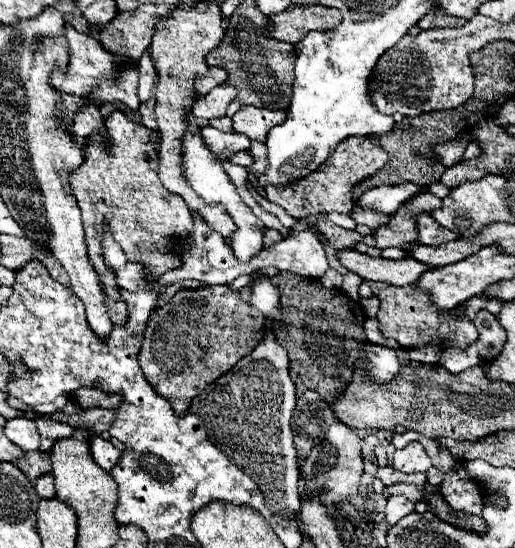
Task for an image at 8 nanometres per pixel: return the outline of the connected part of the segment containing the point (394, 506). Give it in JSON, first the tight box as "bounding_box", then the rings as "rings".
{"bounding_box":[386,496,416,526],"rings":[[[390,496],[388,498],[388,504],[386,504],[386,522],[392,526],[402,516],[412,514],[412,510],[416,510],[416,506],[408,498],[404,498],[404,496]]]}

